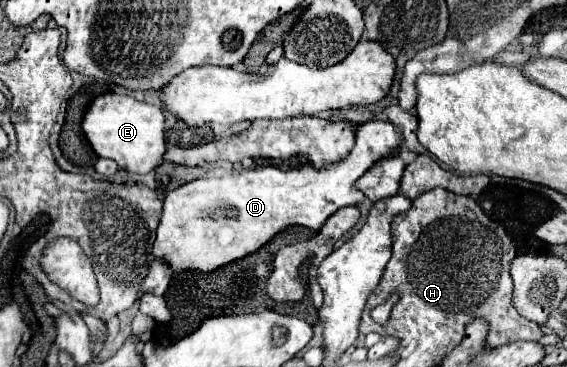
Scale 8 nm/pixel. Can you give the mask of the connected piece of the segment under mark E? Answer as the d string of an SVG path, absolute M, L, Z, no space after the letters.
M103 94L89 106L83 118L83 132L97 156L115 160L123 172L147 174L163 164L165 120L159 106L141 102L127 94Z

